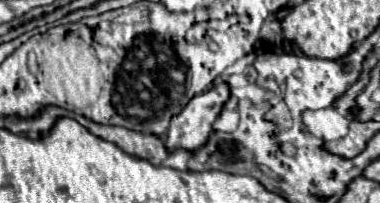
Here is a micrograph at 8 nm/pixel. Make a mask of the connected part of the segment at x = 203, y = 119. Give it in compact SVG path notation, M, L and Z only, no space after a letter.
M228 84L212 86L206 92L194 96L182 108L182 112L172 118L166 134L166 148L198 150L202 144L206 144L212 132L212 124L228 98L230 98Z

